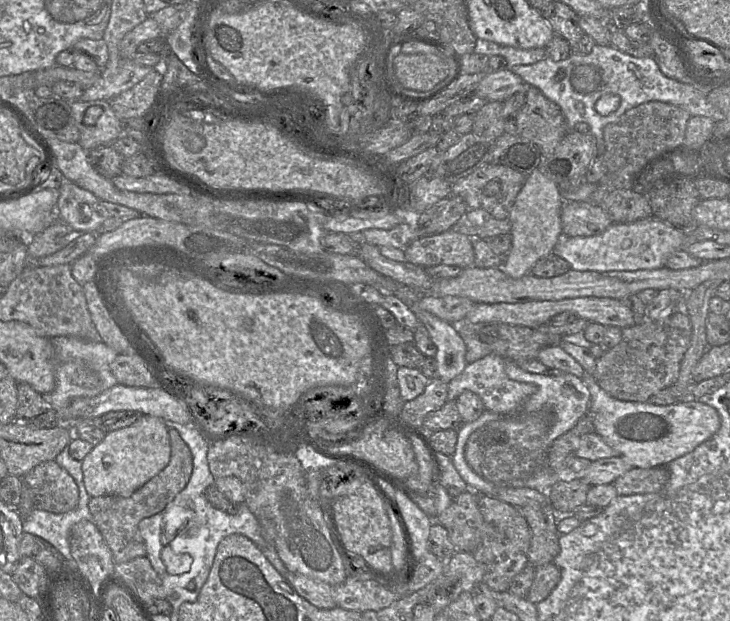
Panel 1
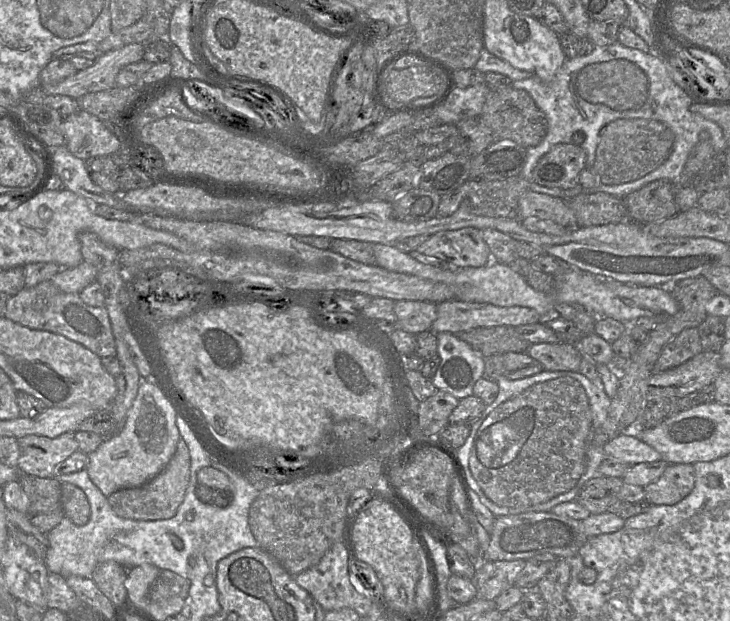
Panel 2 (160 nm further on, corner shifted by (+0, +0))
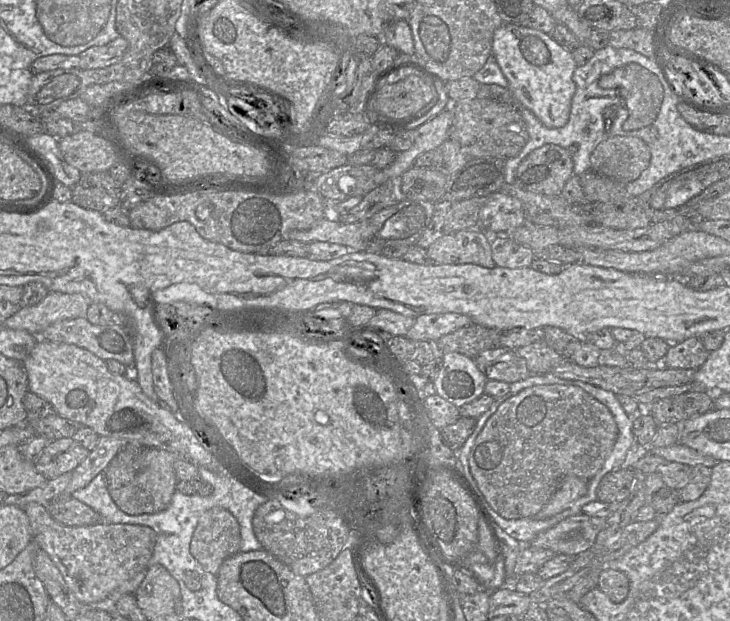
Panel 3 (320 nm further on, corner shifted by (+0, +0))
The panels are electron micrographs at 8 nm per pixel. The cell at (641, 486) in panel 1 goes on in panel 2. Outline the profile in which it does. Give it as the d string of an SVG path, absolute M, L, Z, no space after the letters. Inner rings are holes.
M669 464L657 480L644 487L644 501L650 505L673 505L689 495L694 485L693 464Z

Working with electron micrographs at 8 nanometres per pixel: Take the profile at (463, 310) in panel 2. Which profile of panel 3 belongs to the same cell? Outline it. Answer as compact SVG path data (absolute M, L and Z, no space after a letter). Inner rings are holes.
M460 313L424 314L415 318L415 323L405 335L414 341L437 341L442 336L472 324L472 319Z

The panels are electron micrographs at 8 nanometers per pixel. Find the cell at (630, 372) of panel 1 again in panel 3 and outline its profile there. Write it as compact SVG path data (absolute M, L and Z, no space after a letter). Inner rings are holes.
M691 337L679 343L670 343L662 364L666 368L697 370L705 363L709 353L698 337Z

